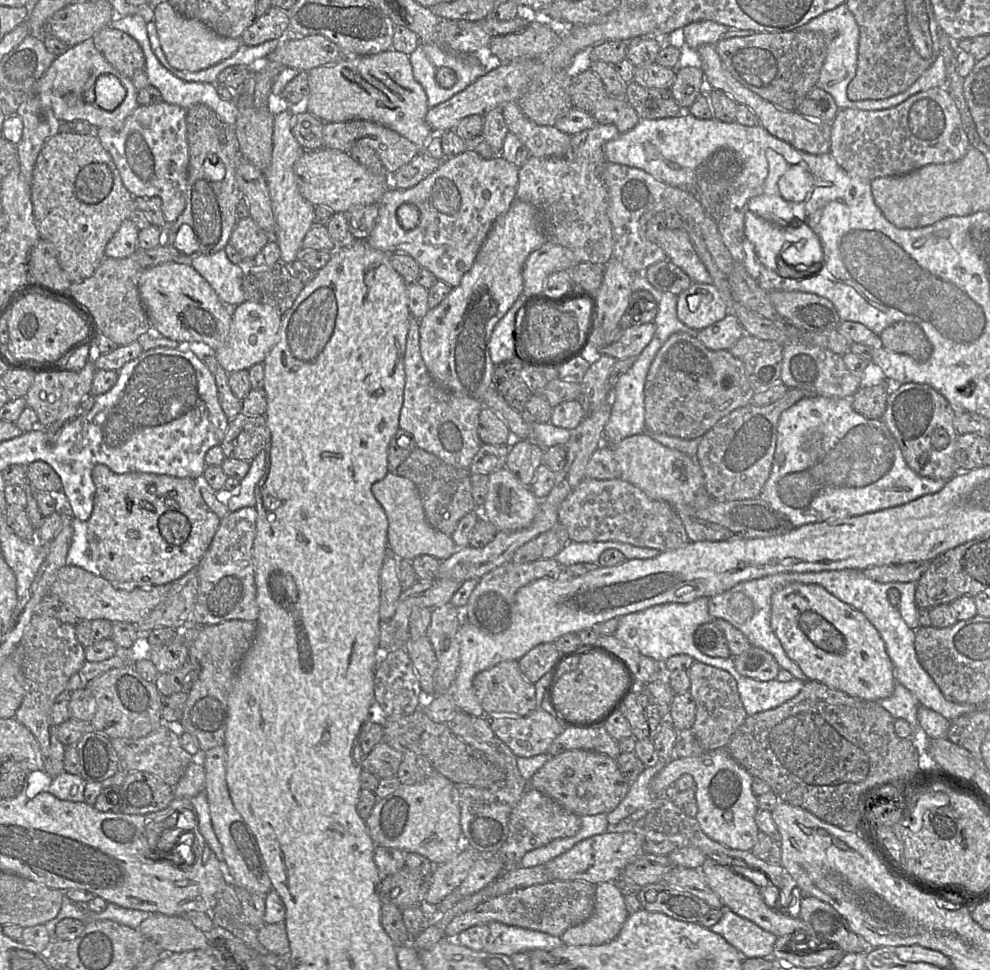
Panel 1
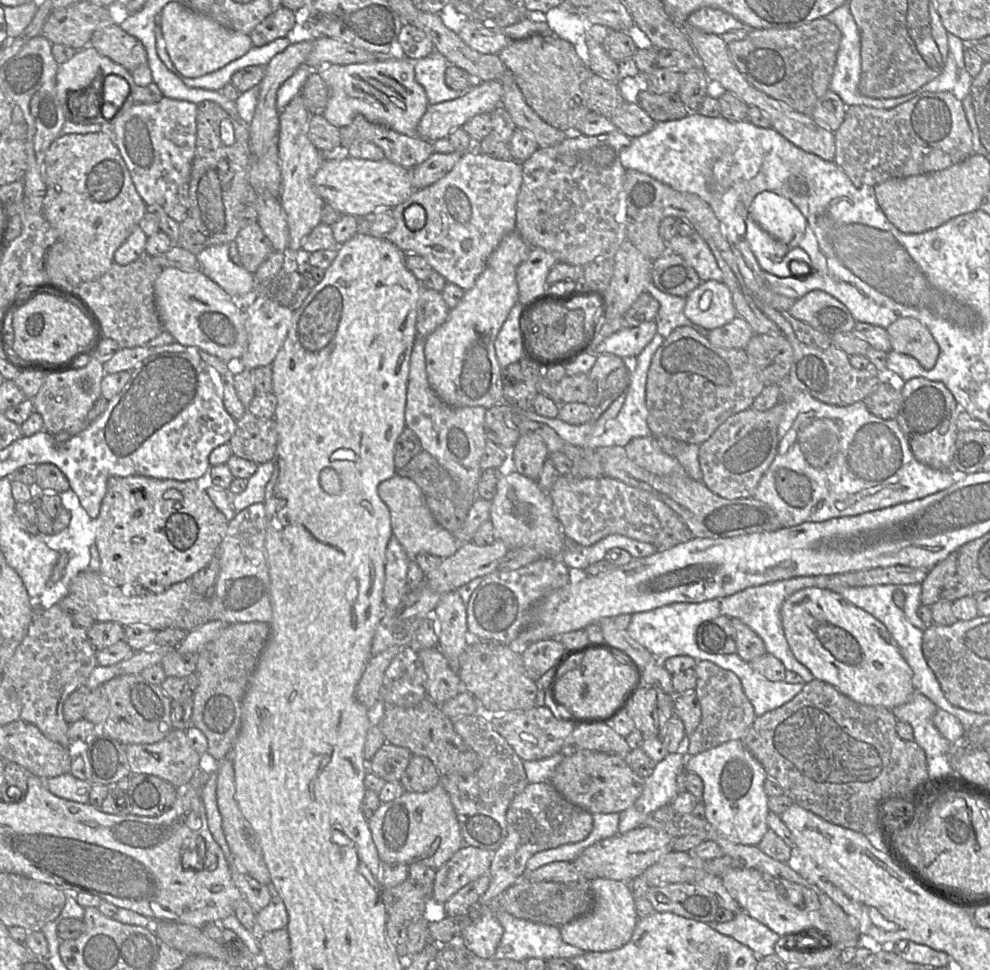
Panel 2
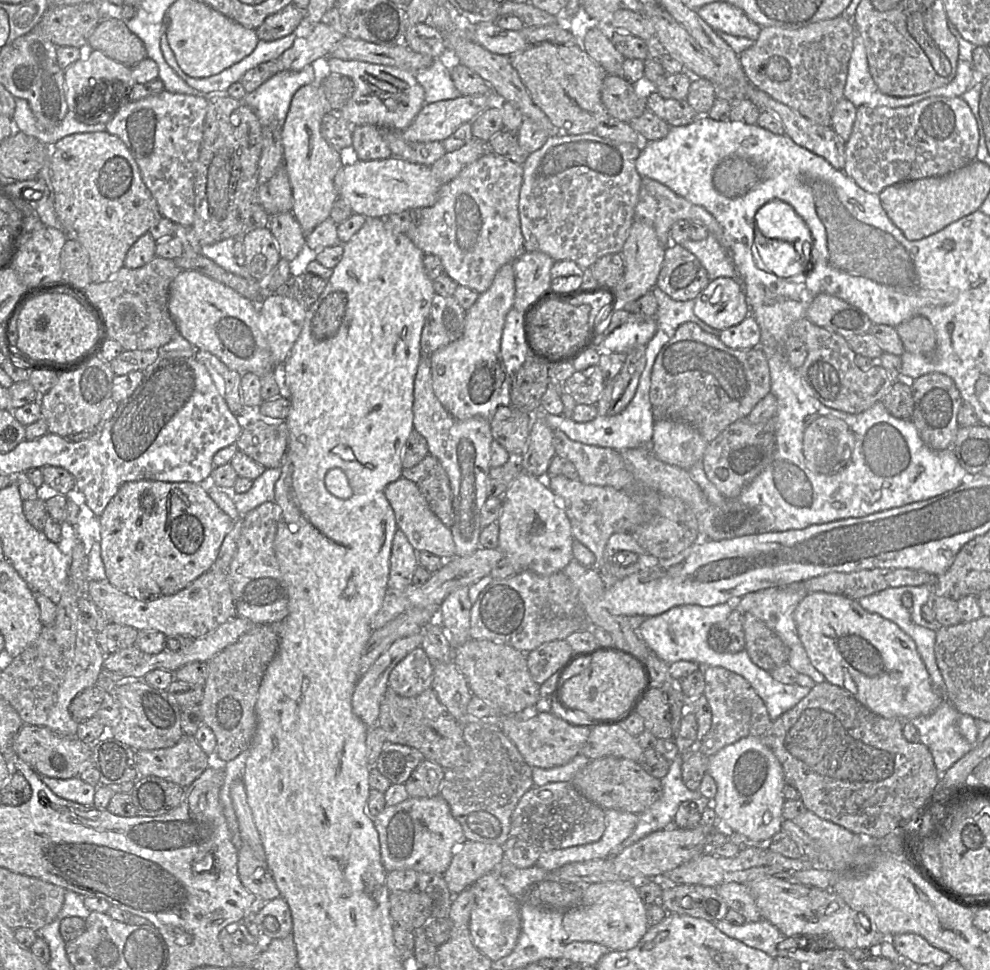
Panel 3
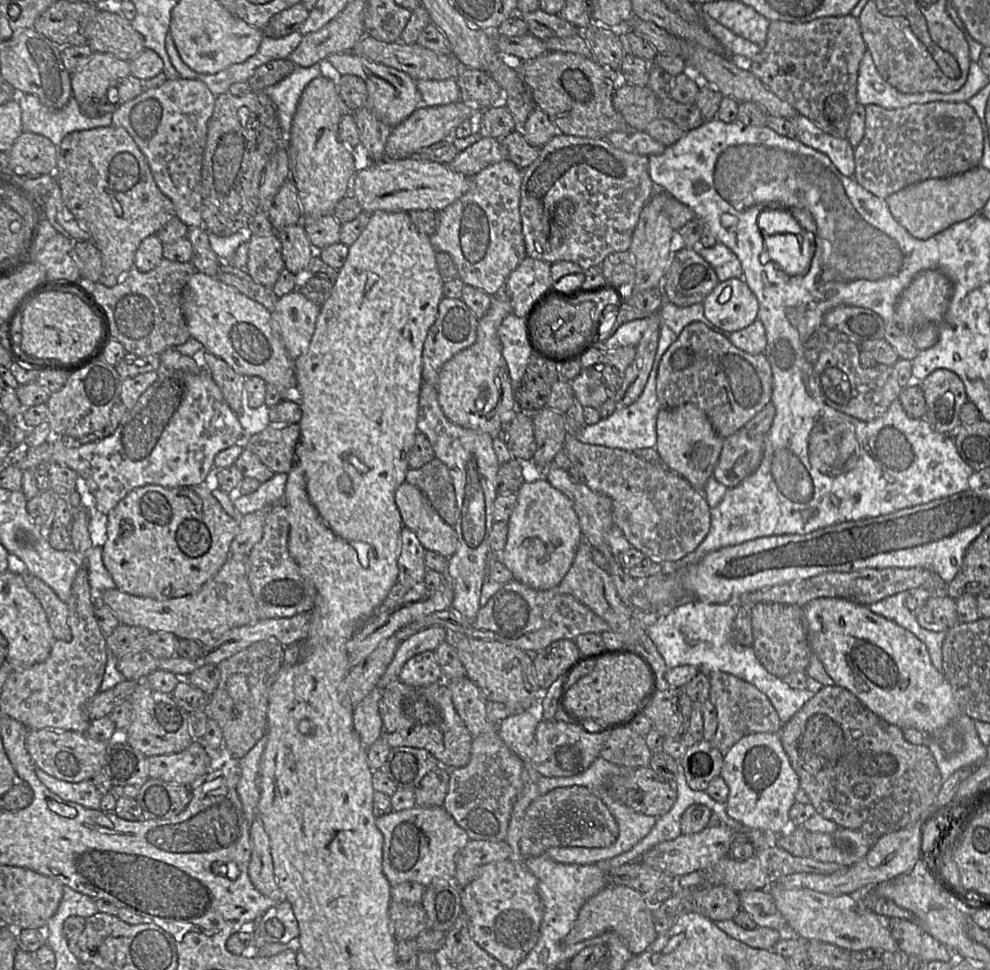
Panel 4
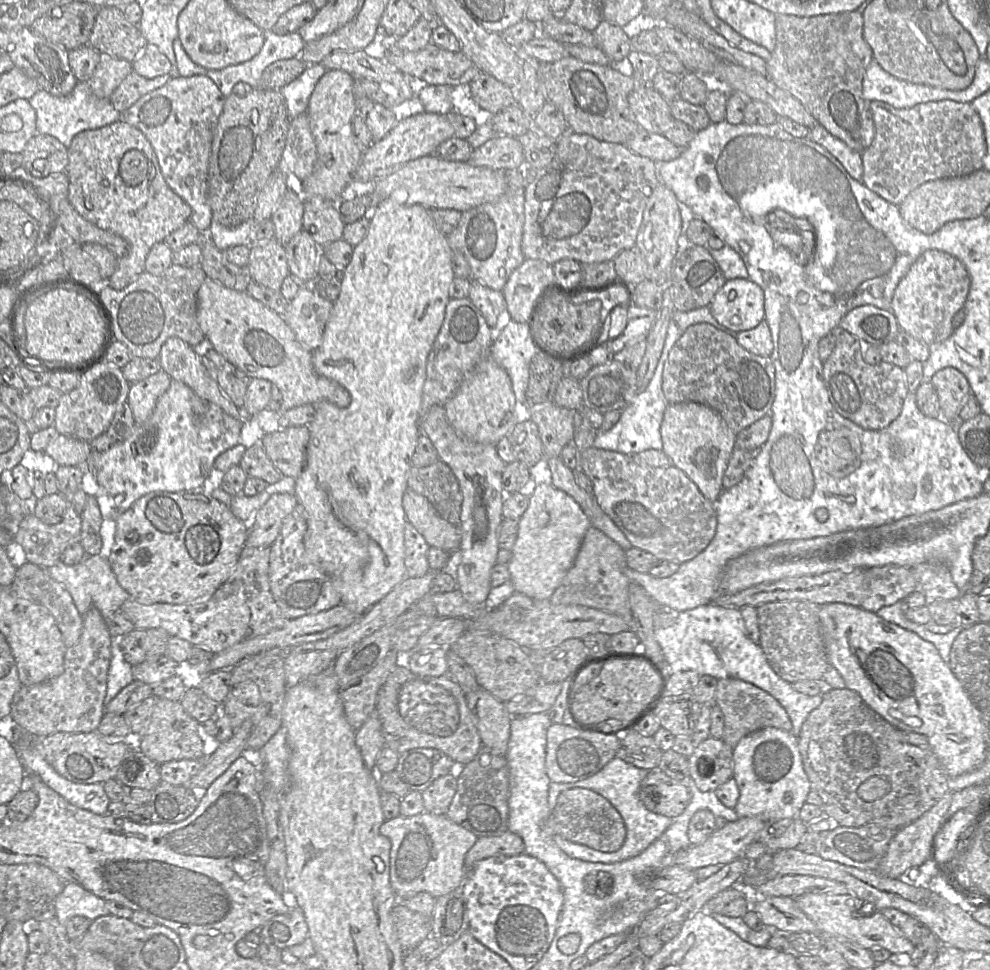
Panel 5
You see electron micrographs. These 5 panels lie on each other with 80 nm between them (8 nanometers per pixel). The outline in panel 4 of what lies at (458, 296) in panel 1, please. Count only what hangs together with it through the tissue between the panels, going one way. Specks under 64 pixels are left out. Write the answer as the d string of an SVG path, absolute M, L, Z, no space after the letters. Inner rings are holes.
M504 289L491 296L486 314L479 318L475 342L455 354L439 372L437 395L444 415L454 424L499 437L503 427L514 418L514 391L508 366L501 352L498 329L511 312L510 298Z

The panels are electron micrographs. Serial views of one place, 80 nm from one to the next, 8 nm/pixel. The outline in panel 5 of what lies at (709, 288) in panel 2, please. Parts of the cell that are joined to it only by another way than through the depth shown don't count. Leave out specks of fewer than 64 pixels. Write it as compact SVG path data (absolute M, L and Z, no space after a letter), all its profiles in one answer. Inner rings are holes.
M750 279L726 281L708 307L720 324L736 332L754 329L765 320L764 291Z

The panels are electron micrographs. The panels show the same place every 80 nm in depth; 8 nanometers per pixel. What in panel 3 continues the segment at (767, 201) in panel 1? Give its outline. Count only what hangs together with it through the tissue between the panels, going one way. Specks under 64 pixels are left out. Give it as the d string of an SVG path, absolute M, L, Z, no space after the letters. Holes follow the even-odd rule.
M772 200L764 204L754 217L756 228L767 238L784 242L794 242L797 239L811 242L812 235L801 217L797 215L793 207L781 200Z

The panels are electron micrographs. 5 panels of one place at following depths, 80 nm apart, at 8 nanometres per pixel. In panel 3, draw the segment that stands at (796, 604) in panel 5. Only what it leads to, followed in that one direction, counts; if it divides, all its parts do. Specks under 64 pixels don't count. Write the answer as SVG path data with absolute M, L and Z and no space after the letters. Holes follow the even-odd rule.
M744 613L745 651L752 662L771 672L788 662L789 649L766 624L750 613Z

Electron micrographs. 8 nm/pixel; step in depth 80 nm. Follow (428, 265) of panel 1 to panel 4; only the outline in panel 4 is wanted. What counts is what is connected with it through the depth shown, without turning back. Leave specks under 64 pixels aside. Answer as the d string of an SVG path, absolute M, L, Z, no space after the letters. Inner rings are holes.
M503 160L487 166L472 177L471 188L464 195L438 211L438 228L429 236L436 252L445 252L451 256L459 278L466 285L478 288L488 295L504 289L509 275L527 256L520 216L521 184L522 169L512 161Z

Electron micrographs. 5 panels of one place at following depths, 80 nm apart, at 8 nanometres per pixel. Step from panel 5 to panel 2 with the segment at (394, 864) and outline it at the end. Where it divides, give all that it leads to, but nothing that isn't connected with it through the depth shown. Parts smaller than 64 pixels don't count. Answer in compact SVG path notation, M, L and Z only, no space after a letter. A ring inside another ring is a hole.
M441 782L428 792L405 791L400 797L381 803L368 825L379 858L385 863L420 862L438 870L464 844L454 806Z

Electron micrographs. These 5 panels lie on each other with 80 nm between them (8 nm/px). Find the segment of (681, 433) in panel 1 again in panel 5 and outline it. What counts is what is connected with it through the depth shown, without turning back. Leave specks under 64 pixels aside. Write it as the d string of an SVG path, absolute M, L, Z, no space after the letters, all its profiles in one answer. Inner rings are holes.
M708 323L690 326L671 349L662 373L662 391L669 404L695 402L717 411L738 435L769 414L775 400L775 366L769 357L755 355L743 348L736 337Z

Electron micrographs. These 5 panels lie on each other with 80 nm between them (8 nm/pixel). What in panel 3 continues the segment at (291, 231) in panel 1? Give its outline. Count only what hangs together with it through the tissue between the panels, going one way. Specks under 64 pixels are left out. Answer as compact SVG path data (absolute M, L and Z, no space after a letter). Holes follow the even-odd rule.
M320 82L311 83L294 94L282 128L284 168L293 195L291 212L305 235L330 217L332 207L339 198L335 178L344 165L340 152L330 146L321 134L322 119L331 112Z

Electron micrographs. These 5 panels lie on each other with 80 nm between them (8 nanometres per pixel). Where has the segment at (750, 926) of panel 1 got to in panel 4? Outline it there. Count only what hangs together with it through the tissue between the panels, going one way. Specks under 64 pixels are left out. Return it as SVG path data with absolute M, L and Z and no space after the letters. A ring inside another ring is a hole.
M732 919L714 921L719 929L724 931L730 937L737 939L750 947L764 950L773 950L775 944L785 936L770 927L758 926L755 929L748 930L736 924Z

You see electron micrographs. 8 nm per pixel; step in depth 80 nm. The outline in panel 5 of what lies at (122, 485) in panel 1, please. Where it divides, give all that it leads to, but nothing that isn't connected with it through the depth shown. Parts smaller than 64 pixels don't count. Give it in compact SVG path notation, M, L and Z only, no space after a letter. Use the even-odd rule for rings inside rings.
M202 489L177 493L155 491L138 499L116 519L108 563L130 599L144 604L190 604L211 597L233 572L248 536L248 525Z

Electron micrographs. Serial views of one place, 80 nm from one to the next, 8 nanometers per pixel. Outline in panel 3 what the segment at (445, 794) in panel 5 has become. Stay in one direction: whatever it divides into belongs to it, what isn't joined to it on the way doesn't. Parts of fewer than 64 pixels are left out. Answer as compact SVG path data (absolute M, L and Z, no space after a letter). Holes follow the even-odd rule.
M424 759L405 782L410 797L431 798L439 795L439 787L444 779L445 769L428 759Z

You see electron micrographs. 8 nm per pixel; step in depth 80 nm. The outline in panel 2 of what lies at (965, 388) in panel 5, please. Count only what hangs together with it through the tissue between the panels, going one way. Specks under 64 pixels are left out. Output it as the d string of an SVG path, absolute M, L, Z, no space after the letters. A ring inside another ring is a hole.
M923 377L912 378L904 384L902 405L895 420L906 436L914 457L921 463L938 470L952 469L959 404L951 391L940 381Z

